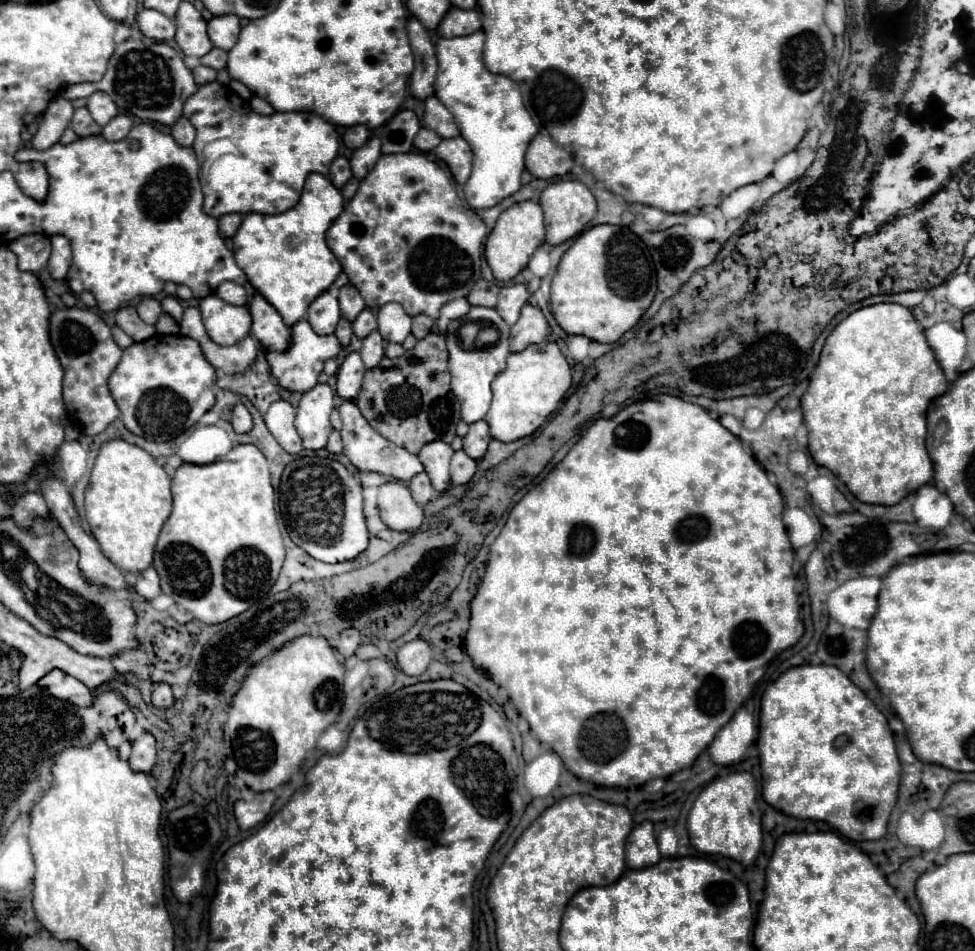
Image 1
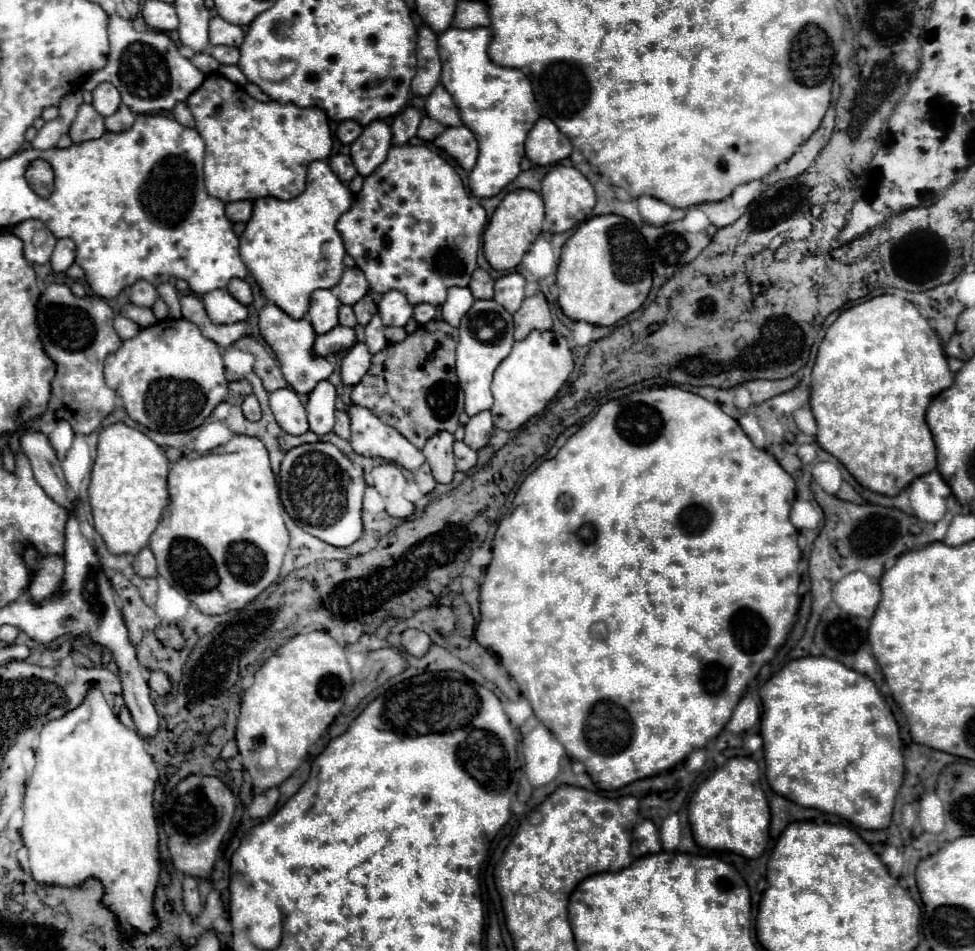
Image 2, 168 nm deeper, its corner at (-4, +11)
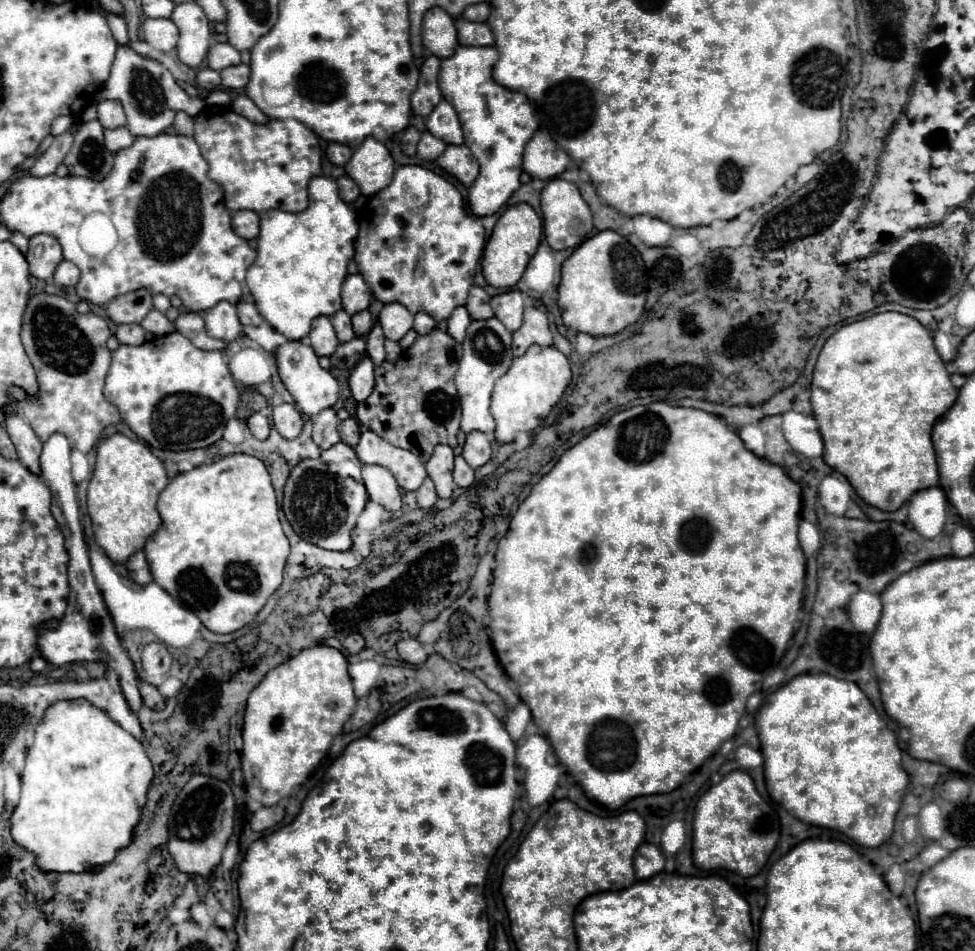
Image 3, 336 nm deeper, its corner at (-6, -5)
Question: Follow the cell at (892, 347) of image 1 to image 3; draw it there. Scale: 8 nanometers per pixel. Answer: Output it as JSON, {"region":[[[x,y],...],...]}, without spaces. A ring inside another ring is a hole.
{"region":[[[882,312],[846,324],[826,340],[812,380],[810,402],[824,440],[824,462],[844,474],[864,502],[894,512],[914,492],[938,486],[930,432],[957,396],[958,390],[952,386],[950,374],[934,348],[932,334],[916,318],[900,312]]]}

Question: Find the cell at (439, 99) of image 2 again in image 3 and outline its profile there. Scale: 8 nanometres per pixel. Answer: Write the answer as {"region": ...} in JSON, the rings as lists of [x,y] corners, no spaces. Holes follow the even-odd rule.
{"region":[[[442,100],[442,104],[438,104],[438,108],[434,108],[434,112],[426,118],[426,128],[447,145],[464,143],[458,116],[446,100]]]}

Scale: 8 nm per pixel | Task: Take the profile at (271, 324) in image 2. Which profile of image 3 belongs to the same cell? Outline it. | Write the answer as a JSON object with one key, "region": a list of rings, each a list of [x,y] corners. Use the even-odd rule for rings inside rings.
{"region":[[[288,340],[286,344],[278,346],[276,362],[278,362],[280,380],[284,382],[286,390],[292,394],[292,398],[294,398],[294,402],[302,414],[314,416],[314,414],[322,412],[324,408],[330,408],[336,404],[338,380],[318,364],[318,356],[316,356],[312,346],[300,342],[300,340]]]}

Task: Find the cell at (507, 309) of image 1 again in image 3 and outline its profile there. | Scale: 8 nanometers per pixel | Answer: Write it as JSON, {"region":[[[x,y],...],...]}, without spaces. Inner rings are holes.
{"region":[[[510,290],[504,294],[498,294],[490,300],[490,306],[494,310],[494,316],[510,330],[518,330],[522,326],[522,314],[524,314],[524,294],[518,290]]]}

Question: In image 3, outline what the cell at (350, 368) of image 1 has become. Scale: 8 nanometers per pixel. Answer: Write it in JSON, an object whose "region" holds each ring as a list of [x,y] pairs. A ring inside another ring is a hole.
{"region":[[[366,356],[358,362],[358,366],[352,370],[350,378],[348,378],[348,386],[352,396],[362,402],[370,396],[372,388],[374,388],[374,364],[372,360]]]}

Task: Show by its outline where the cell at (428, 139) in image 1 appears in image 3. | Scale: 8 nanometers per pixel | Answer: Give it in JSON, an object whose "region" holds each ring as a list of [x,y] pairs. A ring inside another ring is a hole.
{"region":[[[424,132],[420,142],[418,142],[418,154],[416,156],[420,160],[436,160],[444,150],[446,150],[446,144],[442,140],[432,136],[430,132]]]}

